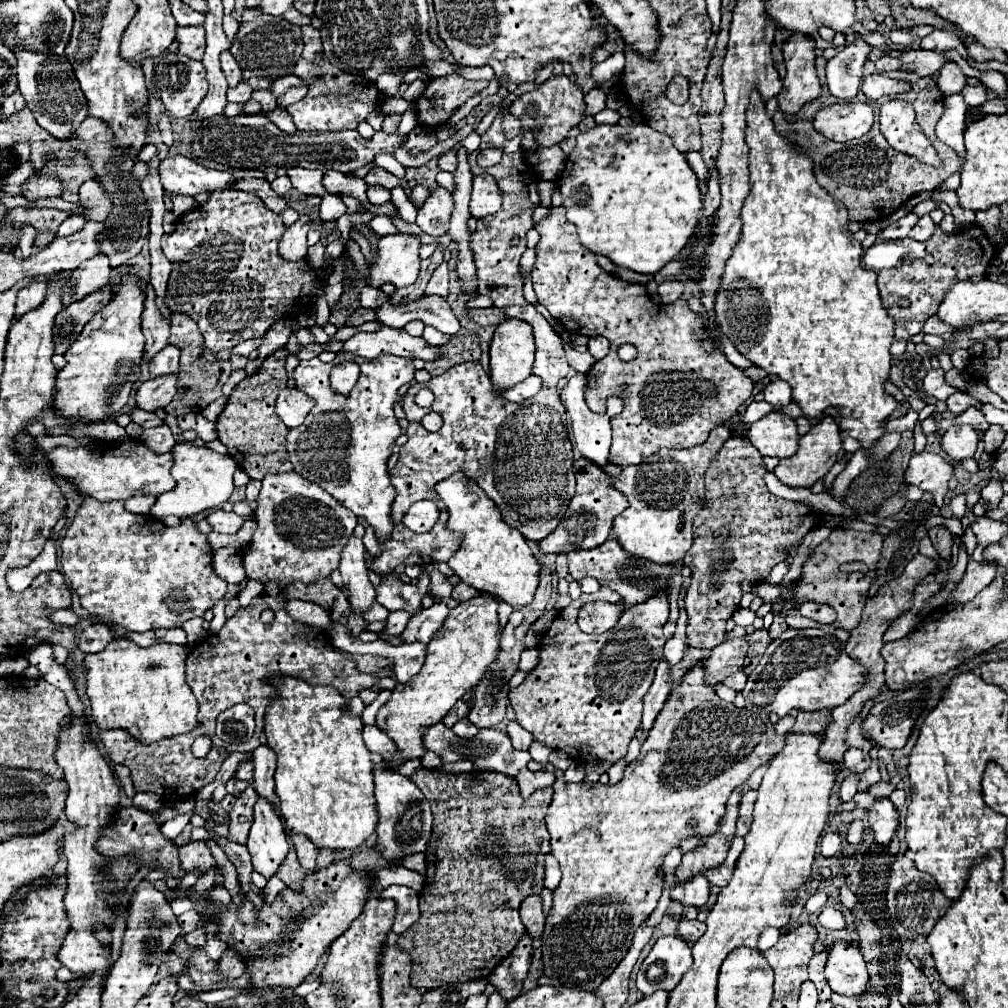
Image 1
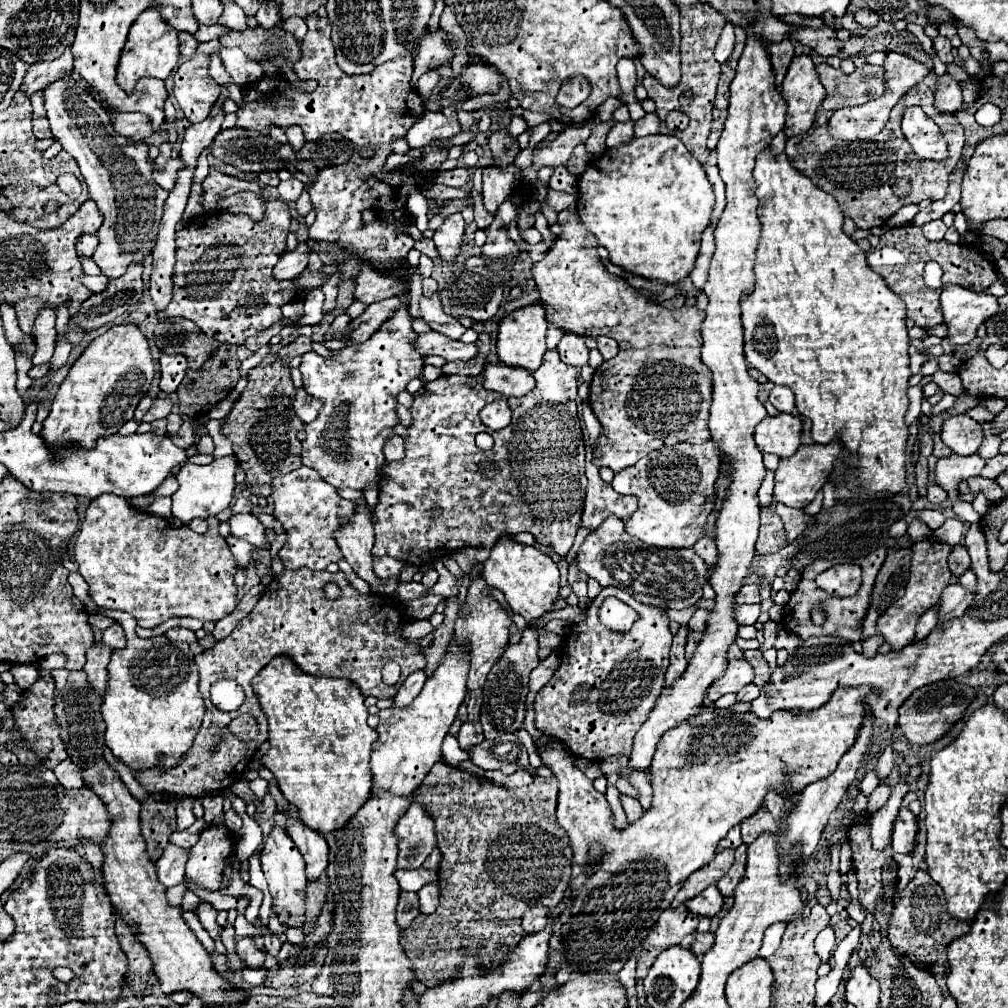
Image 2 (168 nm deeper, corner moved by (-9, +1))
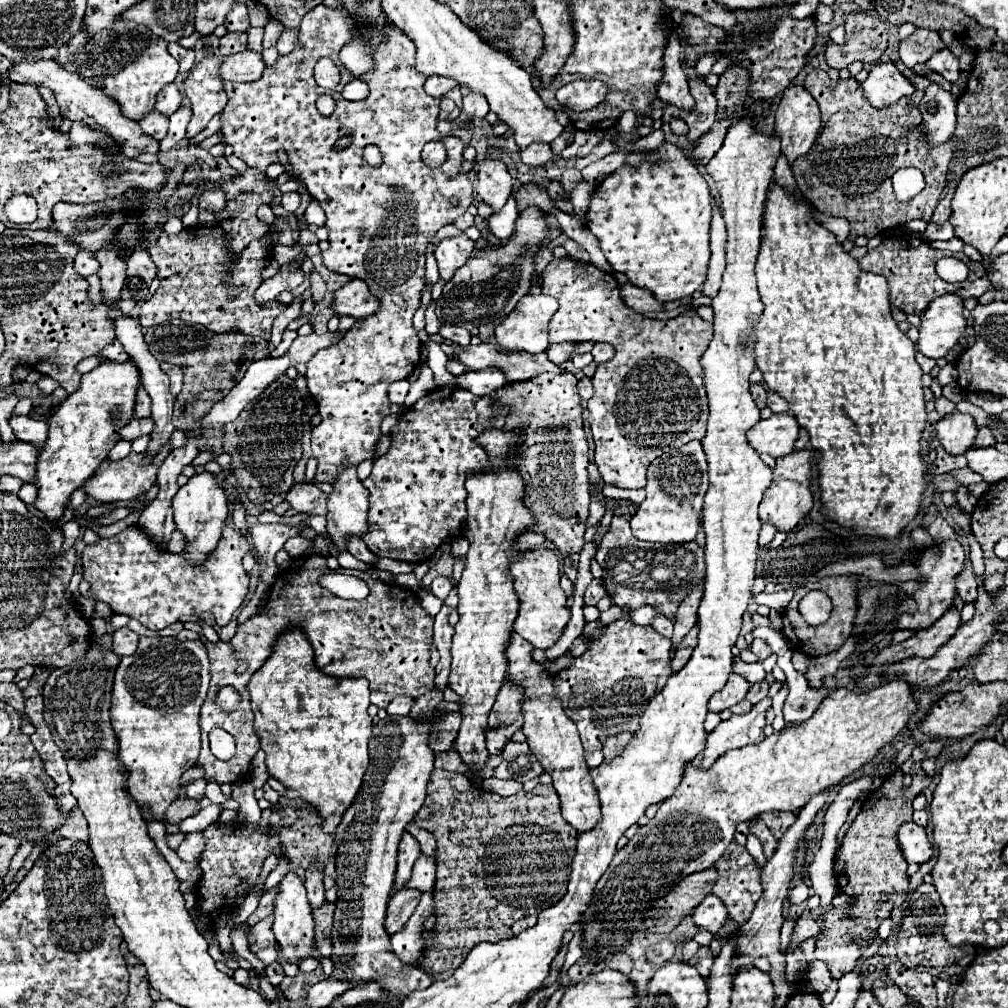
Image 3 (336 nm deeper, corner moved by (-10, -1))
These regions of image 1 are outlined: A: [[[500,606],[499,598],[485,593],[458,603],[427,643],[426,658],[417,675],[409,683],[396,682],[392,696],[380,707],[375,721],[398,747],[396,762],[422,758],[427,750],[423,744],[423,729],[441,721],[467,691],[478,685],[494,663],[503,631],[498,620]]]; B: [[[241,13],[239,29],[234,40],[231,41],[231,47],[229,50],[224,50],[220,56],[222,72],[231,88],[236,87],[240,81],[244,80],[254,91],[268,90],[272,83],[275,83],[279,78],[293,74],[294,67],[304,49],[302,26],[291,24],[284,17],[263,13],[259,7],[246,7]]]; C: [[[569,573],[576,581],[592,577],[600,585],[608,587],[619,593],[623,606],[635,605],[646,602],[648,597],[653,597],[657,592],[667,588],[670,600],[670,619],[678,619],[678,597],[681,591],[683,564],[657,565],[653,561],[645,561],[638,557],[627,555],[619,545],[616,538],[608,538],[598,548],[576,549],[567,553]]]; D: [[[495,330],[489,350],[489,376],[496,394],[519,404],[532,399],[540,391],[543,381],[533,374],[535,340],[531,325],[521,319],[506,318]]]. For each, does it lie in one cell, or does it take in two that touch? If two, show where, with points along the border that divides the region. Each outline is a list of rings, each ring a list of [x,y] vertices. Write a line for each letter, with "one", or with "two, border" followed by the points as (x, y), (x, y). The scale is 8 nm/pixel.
A: one
B: two, border (229, 50), (239, 66), (242, 79)
C: one
D: two, border (533, 374), (508, 388), (503, 393), (503, 396)

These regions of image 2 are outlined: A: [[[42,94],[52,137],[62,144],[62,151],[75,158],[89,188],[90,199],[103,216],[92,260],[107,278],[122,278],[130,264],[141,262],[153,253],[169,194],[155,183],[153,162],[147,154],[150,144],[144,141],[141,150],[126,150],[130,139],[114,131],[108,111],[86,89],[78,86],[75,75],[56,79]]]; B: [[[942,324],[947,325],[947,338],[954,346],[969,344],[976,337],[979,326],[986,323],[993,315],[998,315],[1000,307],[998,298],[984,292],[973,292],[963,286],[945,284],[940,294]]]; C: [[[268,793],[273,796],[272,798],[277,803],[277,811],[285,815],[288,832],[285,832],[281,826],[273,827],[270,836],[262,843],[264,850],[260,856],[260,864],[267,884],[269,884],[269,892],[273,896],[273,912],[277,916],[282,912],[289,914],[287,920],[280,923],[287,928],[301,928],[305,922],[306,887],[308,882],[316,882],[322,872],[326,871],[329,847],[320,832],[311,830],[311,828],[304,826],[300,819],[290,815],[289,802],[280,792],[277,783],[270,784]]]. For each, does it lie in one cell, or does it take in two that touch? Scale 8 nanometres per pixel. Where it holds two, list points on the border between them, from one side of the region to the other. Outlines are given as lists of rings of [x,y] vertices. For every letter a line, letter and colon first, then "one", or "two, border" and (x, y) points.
A: one
B: one
C: two, border (288, 832), (287, 834), (304, 860), (305, 875), (308, 881)

